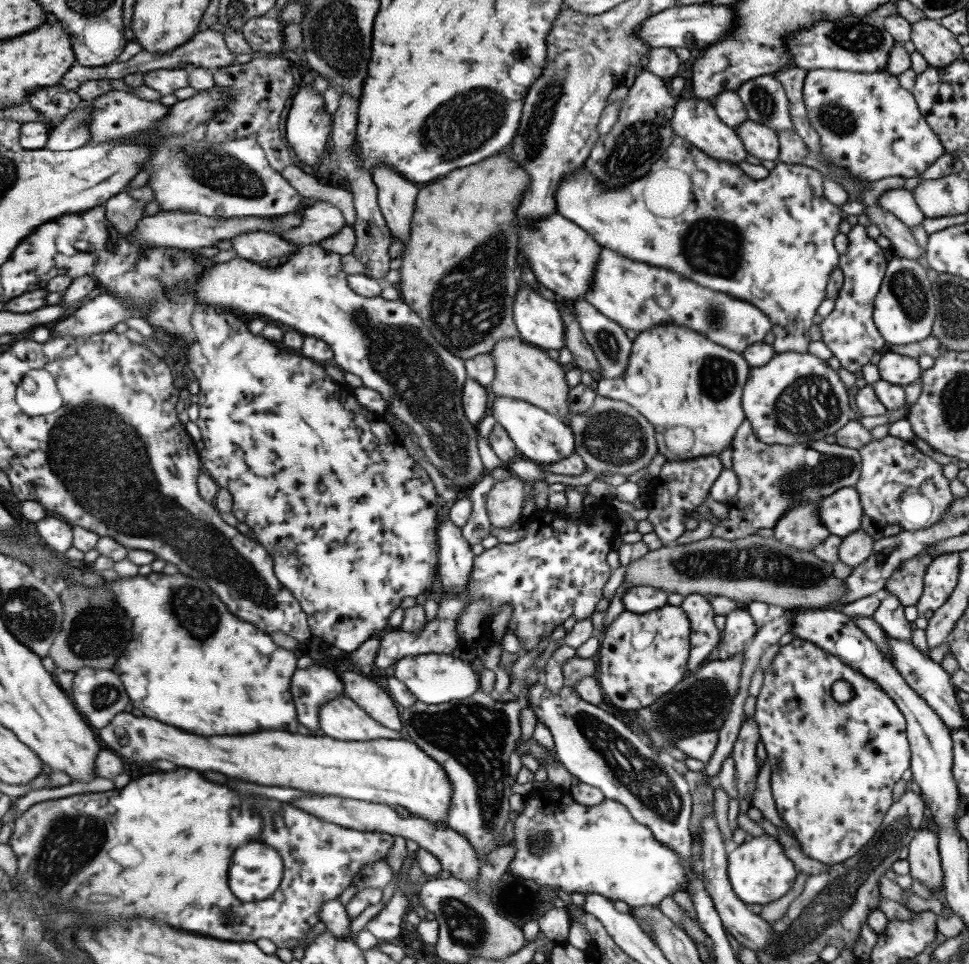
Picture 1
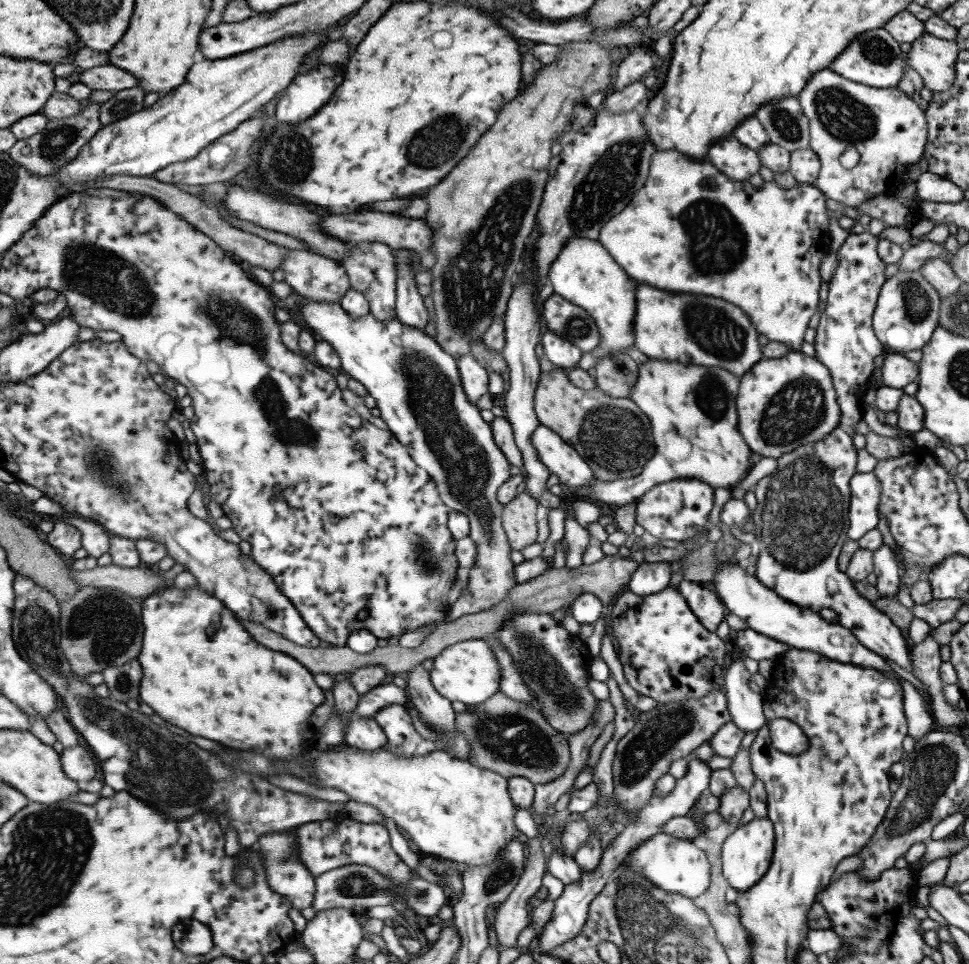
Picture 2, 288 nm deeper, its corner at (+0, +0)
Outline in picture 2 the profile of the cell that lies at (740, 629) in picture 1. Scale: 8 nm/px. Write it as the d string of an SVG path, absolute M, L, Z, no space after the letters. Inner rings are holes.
M751 628L739 630L733 636L733 642L737 644L737 648L741 648L741 652L751 658L751 660L779 660L781 654L785 654L789 650L787 644L771 640Z

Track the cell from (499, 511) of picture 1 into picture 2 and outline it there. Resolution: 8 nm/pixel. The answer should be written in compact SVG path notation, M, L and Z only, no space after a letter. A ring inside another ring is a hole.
M529 492L519 494L511 504L505 506L503 526L507 528L513 550L523 550L531 544L537 544L537 508L539 500Z

